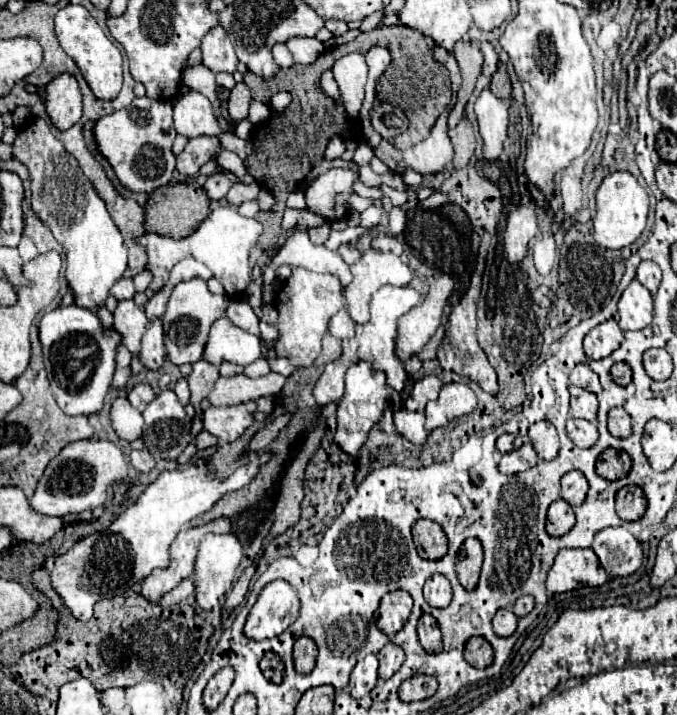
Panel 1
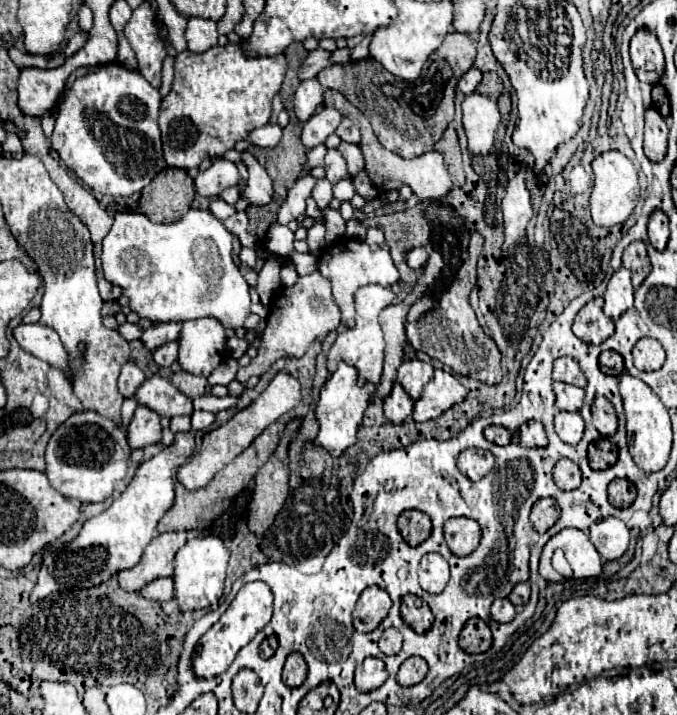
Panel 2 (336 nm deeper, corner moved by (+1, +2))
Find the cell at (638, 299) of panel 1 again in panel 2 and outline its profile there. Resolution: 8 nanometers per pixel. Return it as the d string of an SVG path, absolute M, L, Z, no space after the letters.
M620 267L610 283L608 283L608 289L604 293L604 315L614 319L620 317L622 313L626 313L628 309L632 309L634 305L634 289L632 289L632 283L630 283L630 271Z

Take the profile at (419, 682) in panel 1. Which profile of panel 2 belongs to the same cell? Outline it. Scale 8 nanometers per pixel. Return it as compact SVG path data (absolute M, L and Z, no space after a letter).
M410 657L402 663L402 667L398 671L398 683L402 687L418 685L426 677L426 671L428 671L428 665L422 657Z

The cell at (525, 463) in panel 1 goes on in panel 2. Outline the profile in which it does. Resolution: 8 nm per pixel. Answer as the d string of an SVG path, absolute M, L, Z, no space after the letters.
M466 449L458 457L460 471L464 475L468 475L472 481L478 481L484 475L488 475L490 469L494 467L494 463L496 463L496 457L484 449Z

